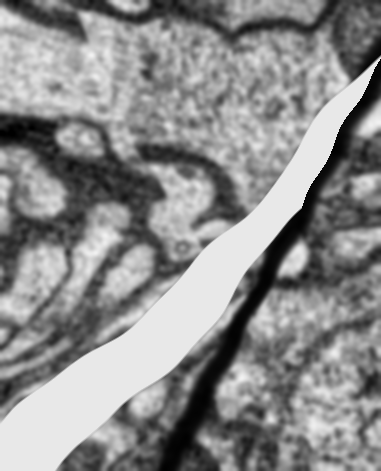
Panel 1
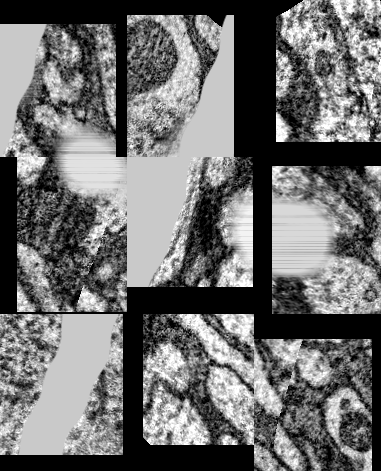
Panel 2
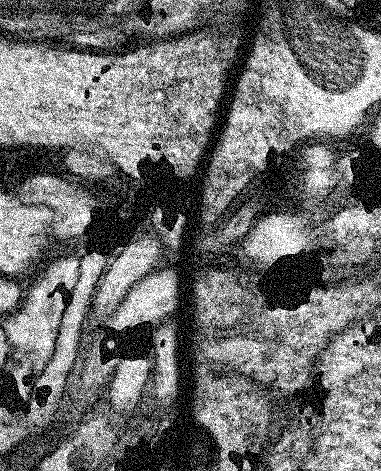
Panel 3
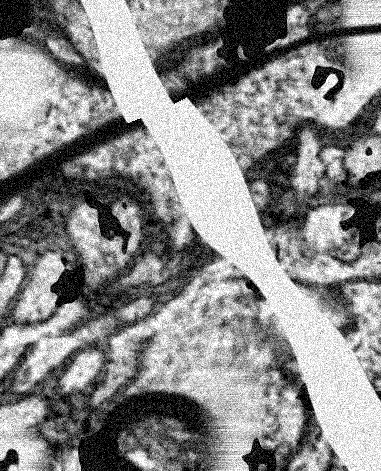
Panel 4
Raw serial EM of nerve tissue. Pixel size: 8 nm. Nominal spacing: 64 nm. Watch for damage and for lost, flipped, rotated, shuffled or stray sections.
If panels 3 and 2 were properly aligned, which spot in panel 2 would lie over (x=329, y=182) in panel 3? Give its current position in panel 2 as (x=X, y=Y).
(x=78, y=124)

